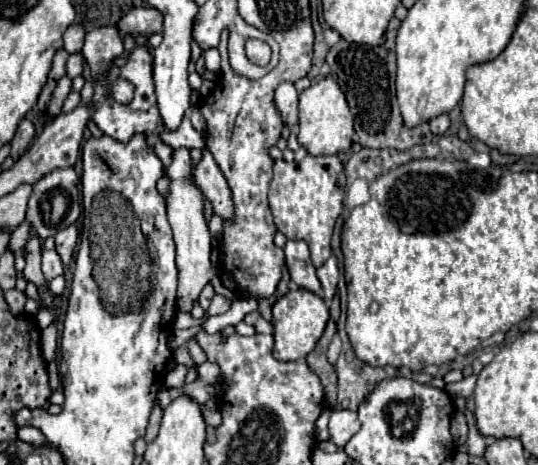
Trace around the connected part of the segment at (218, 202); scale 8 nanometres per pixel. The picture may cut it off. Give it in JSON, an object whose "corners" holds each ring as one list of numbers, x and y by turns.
{"corners":[[206,149,202,161,194,169,194,179,204,197,212,201,214,213,220,215,224,221,230,221,230,217,234,217,234,201,230,197,230,187,226,185,226,177,222,177,222,171,218,169,212,153]]}

